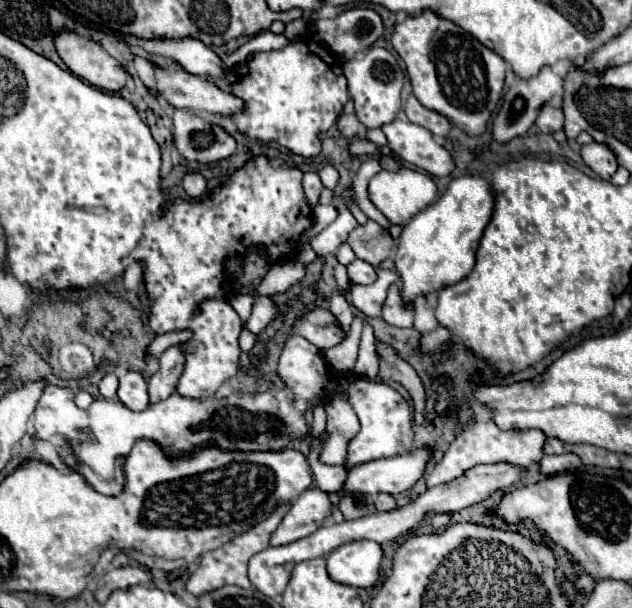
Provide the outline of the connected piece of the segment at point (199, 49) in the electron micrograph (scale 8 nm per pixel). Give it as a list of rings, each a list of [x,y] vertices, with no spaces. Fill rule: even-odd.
[[[125,37],[125,43],[129,47],[143,47],[149,55],[165,57],[177,61],[187,73],[191,75],[209,75],[209,77],[223,77],[225,65],[217,57],[213,49],[209,49],[205,43],[197,39],[181,39],[181,41],[141,41],[135,37]]]

